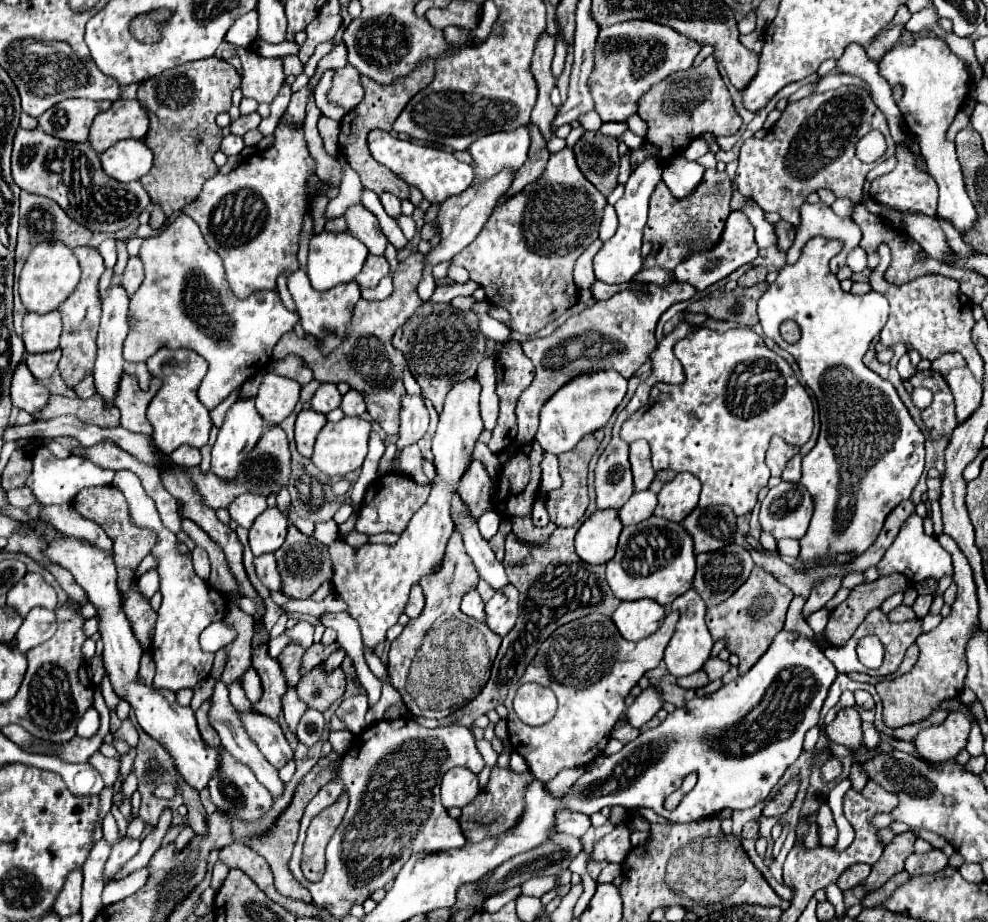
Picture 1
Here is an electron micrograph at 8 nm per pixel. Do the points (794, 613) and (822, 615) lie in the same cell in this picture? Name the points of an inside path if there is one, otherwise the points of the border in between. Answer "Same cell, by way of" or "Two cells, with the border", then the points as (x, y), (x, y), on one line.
Two cells, with the border (805, 618), (806, 622), (808, 623), (808, 626), (810, 626), (810, 628), (813, 630), (820, 647)

